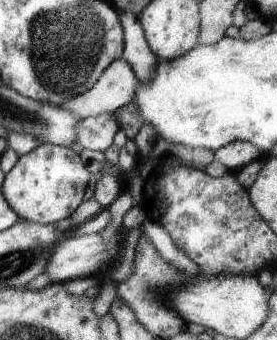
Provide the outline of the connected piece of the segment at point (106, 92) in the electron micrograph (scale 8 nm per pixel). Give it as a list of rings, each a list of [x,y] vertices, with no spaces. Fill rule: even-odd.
[[[119,58],[105,68],[89,91],[79,96],[62,98],[61,101],[66,103],[60,104],[59,108],[67,108],[67,112],[75,112],[83,119],[95,118],[133,102],[139,83],[131,66],[124,58]]]

